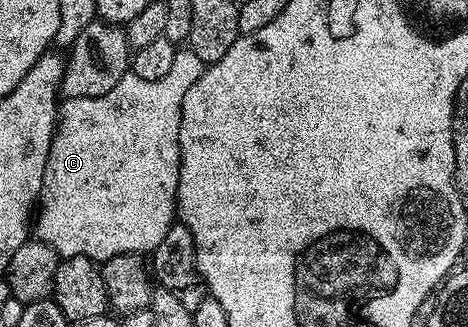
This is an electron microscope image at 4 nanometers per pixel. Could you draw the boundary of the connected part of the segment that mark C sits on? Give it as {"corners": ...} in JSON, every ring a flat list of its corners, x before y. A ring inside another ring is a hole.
{"corners":[[187,47,177,48,174,63,162,79,138,79,131,71,106,95,59,102,56,134,50,143,42,191,34,214,35,240,54,247,61,258,88,257,97,263,114,255,151,255,177,220,176,196,180,178,182,99,198,83,205,64]]}

